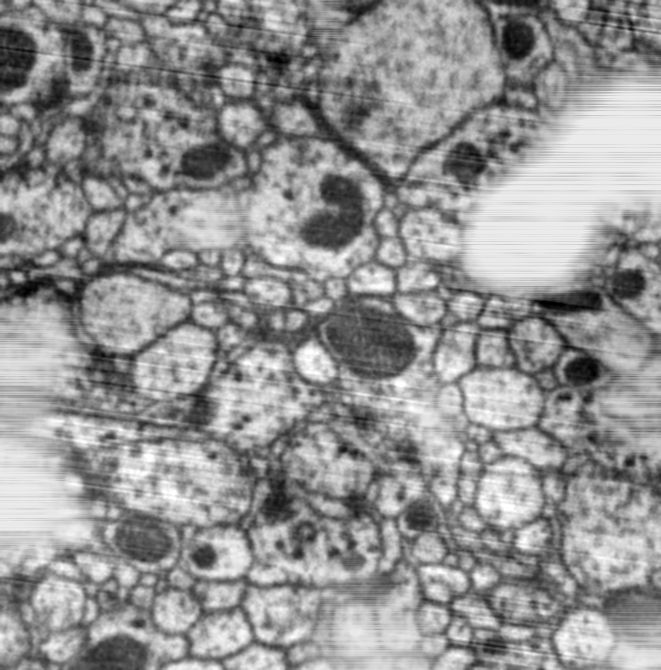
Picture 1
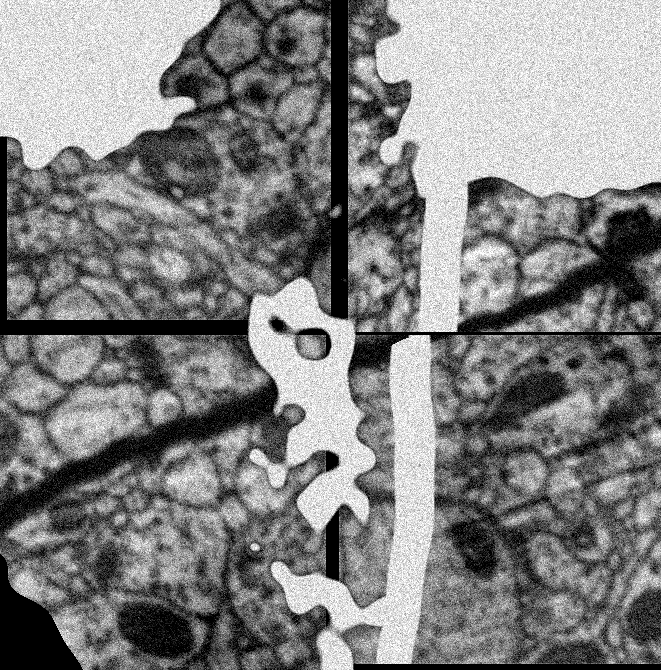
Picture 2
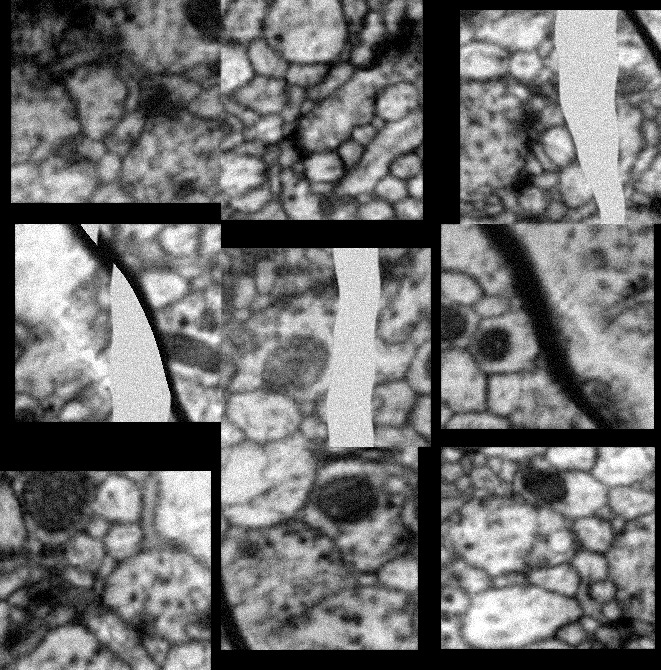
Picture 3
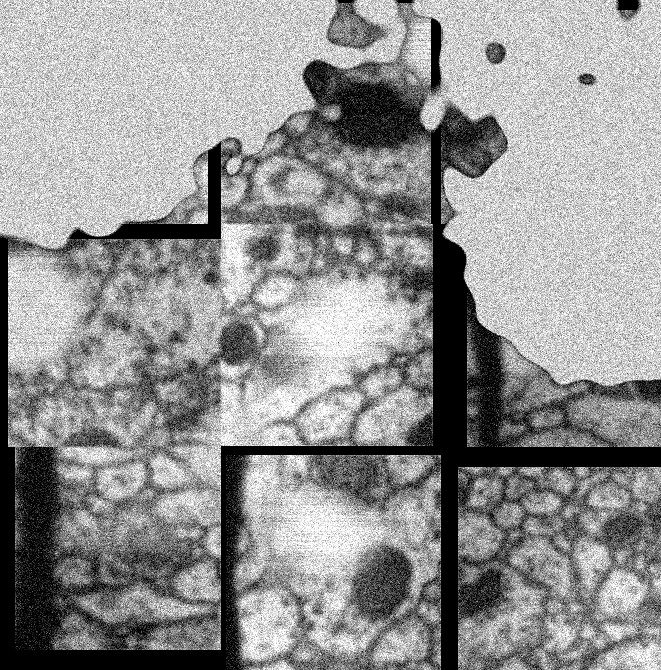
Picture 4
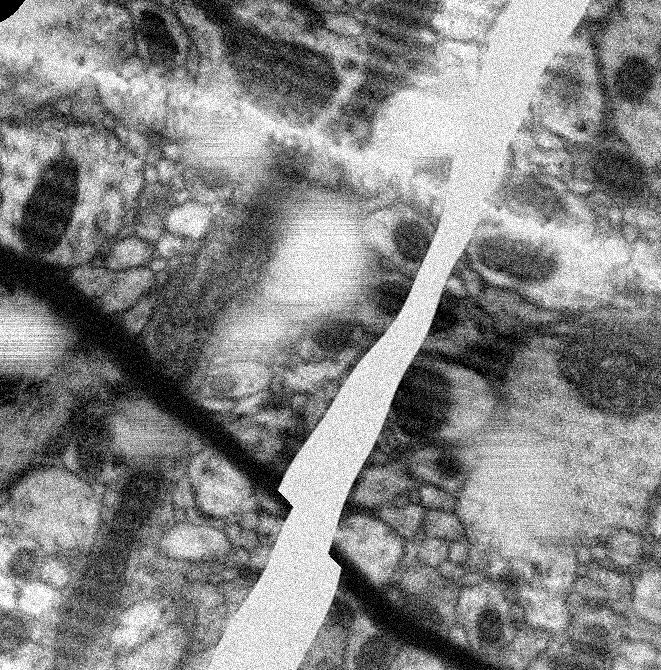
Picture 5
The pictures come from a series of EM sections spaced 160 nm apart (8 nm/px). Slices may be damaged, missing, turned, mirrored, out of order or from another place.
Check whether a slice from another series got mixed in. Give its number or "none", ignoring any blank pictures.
5

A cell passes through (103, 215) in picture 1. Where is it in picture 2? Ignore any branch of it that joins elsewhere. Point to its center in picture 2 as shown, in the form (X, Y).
(631, 342)

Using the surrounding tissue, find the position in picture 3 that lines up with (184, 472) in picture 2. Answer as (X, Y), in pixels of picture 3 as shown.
(574, 469)

